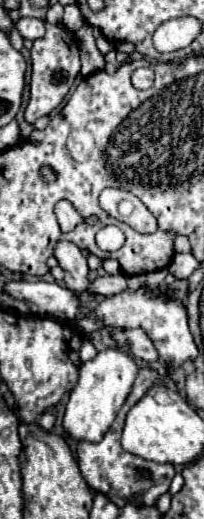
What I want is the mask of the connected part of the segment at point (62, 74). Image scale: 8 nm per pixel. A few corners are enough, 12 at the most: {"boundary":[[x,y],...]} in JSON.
{"boundary":[[46,23],[34,41],[28,123],[52,113],[80,73],[76,37]]}

